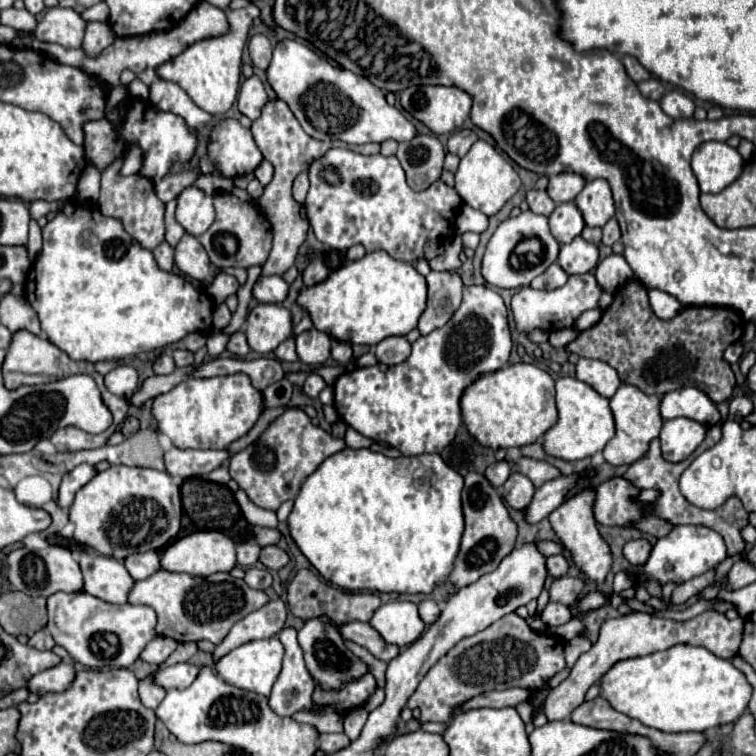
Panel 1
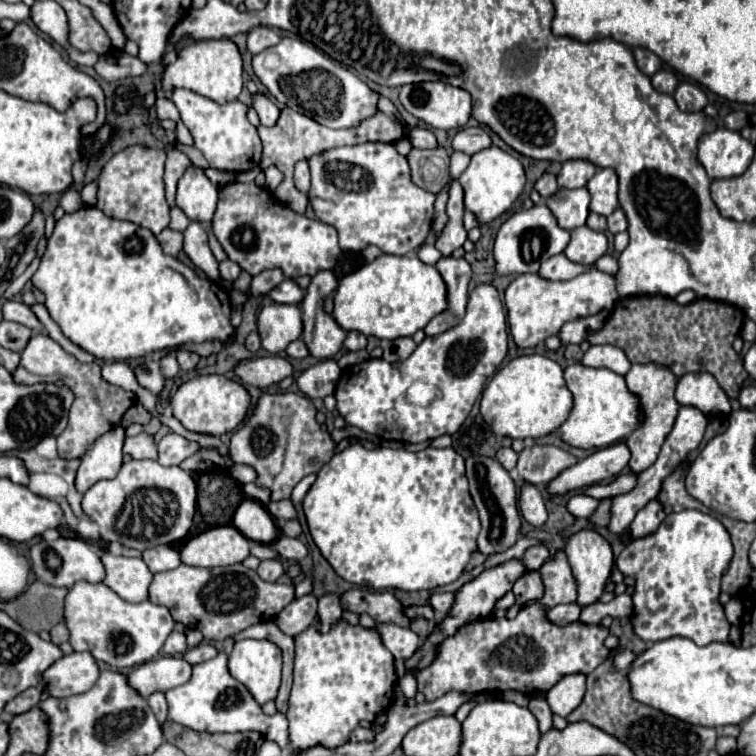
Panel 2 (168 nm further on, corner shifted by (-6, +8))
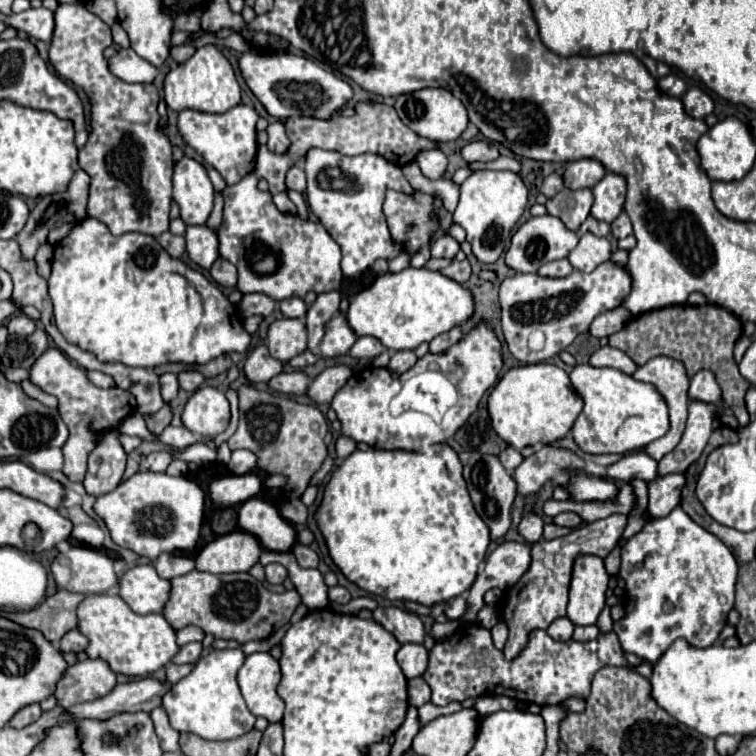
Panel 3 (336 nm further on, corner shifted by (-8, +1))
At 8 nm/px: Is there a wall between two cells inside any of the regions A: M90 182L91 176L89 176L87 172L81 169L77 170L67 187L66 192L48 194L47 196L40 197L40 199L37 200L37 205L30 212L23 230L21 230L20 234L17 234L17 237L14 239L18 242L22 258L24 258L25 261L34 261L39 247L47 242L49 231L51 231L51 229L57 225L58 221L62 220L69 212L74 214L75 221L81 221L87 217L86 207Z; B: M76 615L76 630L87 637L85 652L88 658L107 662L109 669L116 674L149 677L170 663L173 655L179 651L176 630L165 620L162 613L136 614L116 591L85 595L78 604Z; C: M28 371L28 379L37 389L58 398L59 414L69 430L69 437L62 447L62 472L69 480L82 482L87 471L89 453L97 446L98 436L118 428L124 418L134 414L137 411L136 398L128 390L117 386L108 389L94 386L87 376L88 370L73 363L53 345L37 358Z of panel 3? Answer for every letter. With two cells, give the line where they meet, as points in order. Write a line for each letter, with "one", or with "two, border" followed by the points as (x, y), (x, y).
A: one
B: one
C: one

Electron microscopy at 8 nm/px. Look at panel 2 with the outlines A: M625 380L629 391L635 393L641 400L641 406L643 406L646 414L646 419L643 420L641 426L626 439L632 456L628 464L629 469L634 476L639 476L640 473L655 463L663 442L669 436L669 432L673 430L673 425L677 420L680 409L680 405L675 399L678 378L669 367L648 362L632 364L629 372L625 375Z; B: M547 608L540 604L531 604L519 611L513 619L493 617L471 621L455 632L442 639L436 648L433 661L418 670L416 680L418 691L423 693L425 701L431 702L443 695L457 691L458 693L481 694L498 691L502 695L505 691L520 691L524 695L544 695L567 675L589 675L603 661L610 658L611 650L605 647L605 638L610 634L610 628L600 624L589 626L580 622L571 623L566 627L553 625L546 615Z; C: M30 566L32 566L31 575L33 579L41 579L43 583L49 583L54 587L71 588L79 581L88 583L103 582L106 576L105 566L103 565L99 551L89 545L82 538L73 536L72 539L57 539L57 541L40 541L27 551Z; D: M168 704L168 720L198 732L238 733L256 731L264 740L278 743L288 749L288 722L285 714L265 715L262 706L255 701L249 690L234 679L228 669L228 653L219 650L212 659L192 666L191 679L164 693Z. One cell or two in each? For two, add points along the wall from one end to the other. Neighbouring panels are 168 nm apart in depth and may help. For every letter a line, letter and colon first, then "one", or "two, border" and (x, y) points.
A: one
B: one
C: one
D: one

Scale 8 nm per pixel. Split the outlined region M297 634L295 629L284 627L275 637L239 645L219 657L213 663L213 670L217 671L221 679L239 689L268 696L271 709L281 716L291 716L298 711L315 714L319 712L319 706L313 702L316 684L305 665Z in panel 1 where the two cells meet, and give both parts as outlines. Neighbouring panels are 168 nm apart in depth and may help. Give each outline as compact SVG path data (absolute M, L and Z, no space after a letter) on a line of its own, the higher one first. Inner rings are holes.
M284 627L276 635L281 641L284 648L284 658L282 659L282 668L279 672L279 678L275 683L271 694L268 695L269 705L275 713L281 716L291 716L294 713L300 712L319 712L319 706L313 702L313 692L315 692L316 684L307 670L301 649L297 640L298 631L291 627Z
M275 636L269 639L249 641L244 645L235 647L213 663L213 670L217 671L221 679L235 687L239 687L239 689L268 696L279 678L283 658L284 648L281 641Z

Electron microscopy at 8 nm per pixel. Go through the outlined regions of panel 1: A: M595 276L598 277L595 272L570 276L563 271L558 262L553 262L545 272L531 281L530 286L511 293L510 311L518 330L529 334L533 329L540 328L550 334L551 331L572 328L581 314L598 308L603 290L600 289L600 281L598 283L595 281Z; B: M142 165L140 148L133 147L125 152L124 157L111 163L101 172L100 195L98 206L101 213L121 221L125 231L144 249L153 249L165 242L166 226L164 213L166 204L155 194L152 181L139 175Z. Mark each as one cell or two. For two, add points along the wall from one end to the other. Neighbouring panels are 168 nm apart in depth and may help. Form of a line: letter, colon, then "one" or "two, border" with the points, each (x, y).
A: two, border (570, 276), (562, 285), (556, 288), (538, 289), (530, 286)
B: two, border (122, 158), (118, 169), (120, 174), (127, 175), (137, 172)

